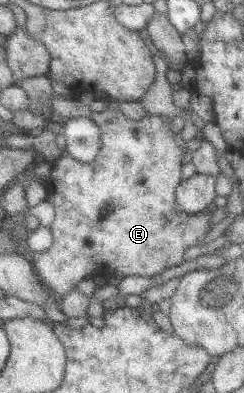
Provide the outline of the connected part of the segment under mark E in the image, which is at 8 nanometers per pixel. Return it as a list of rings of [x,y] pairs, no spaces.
[[[72,91],[70,96],[63,96],[61,94],[53,94],[54,110],[60,116],[72,119],[74,117],[87,117],[98,124],[98,127],[102,129],[102,150],[100,150],[100,156],[91,163],[80,162],[73,159],[69,154],[64,155],[56,162],[54,162],[54,171],[50,175],[50,189],[46,198],[54,204],[56,207],[56,218],[53,222],[52,232],[54,233],[54,245],[52,248],[46,250],[46,252],[40,252],[34,254],[35,269],[38,272],[41,280],[44,284],[53,291],[57,296],[63,297],[70,291],[76,289],[76,286],[87,279],[88,276],[92,276],[94,270],[106,270],[111,272],[112,270],[120,271],[124,276],[145,276],[152,277],[155,274],[161,273],[164,269],[171,266],[180,266],[184,262],[184,254],[190,246],[202,245],[201,241],[206,232],[212,227],[212,213],[208,210],[199,213],[186,212],[177,199],[178,186],[183,182],[182,168],[184,168],[184,152],[182,152],[181,142],[177,134],[173,132],[172,123],[173,120],[170,117],[149,115],[146,119],[130,119],[126,118],[124,112],[120,112],[118,108],[119,101],[112,101],[110,106],[103,109],[98,106],[88,106],[77,98],[77,92]]]

